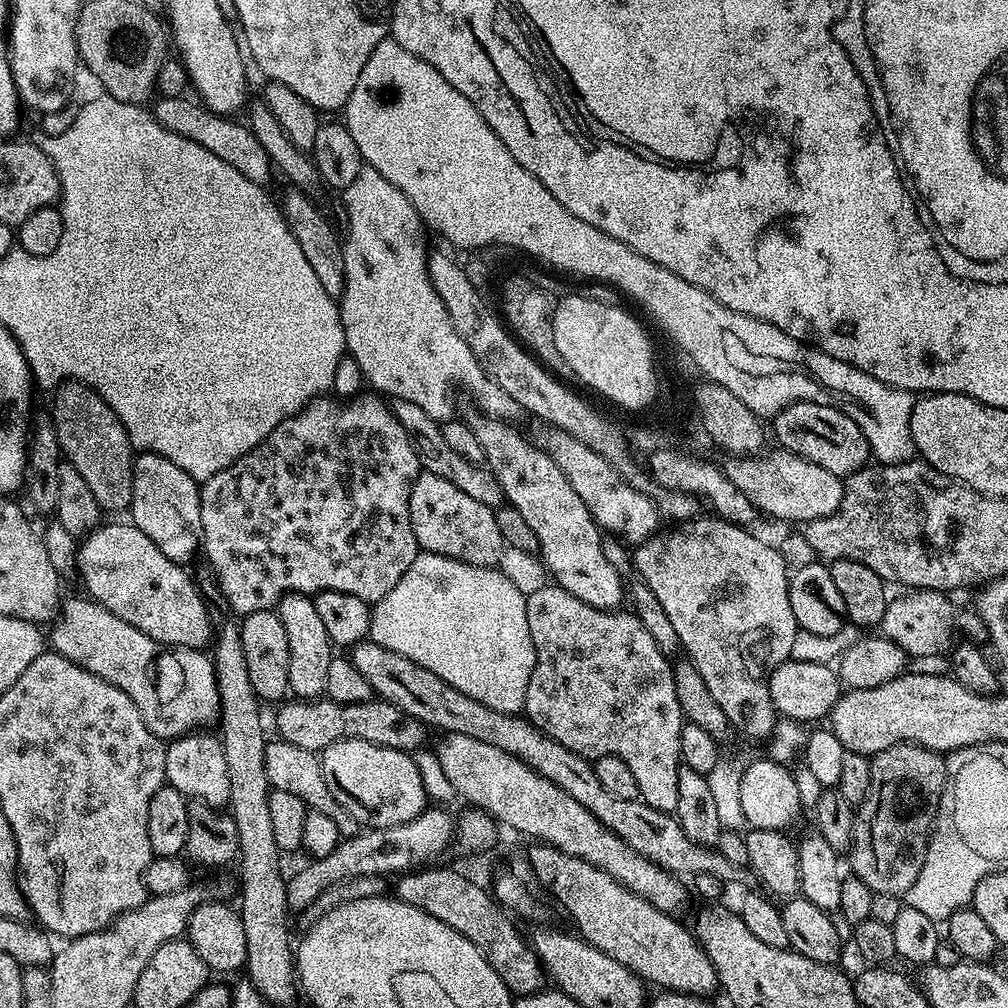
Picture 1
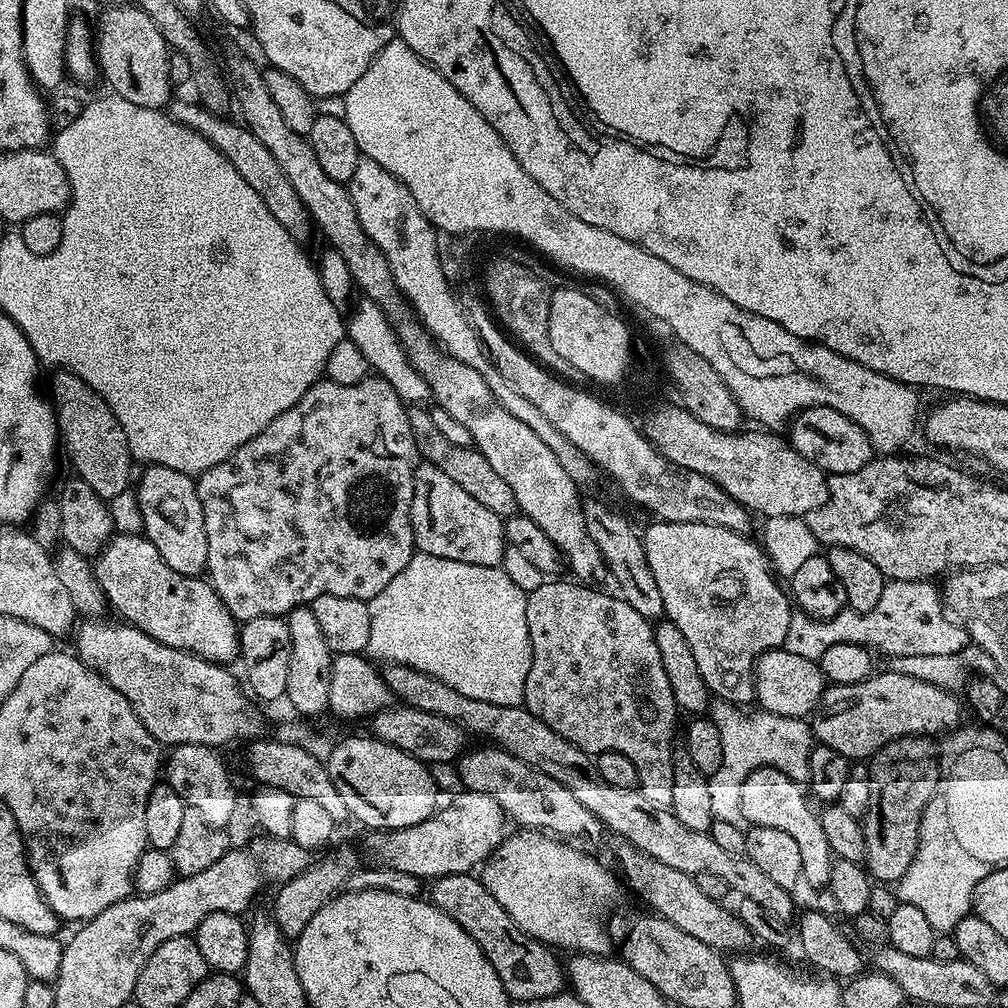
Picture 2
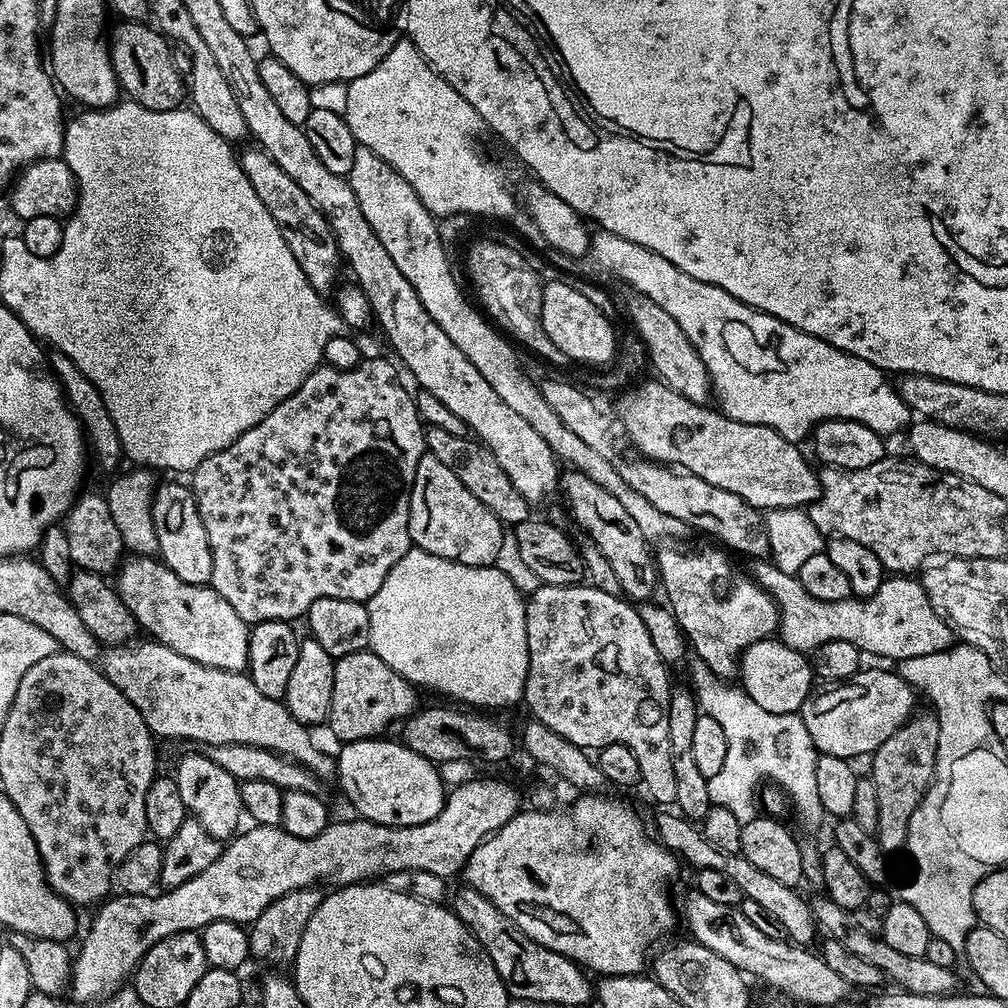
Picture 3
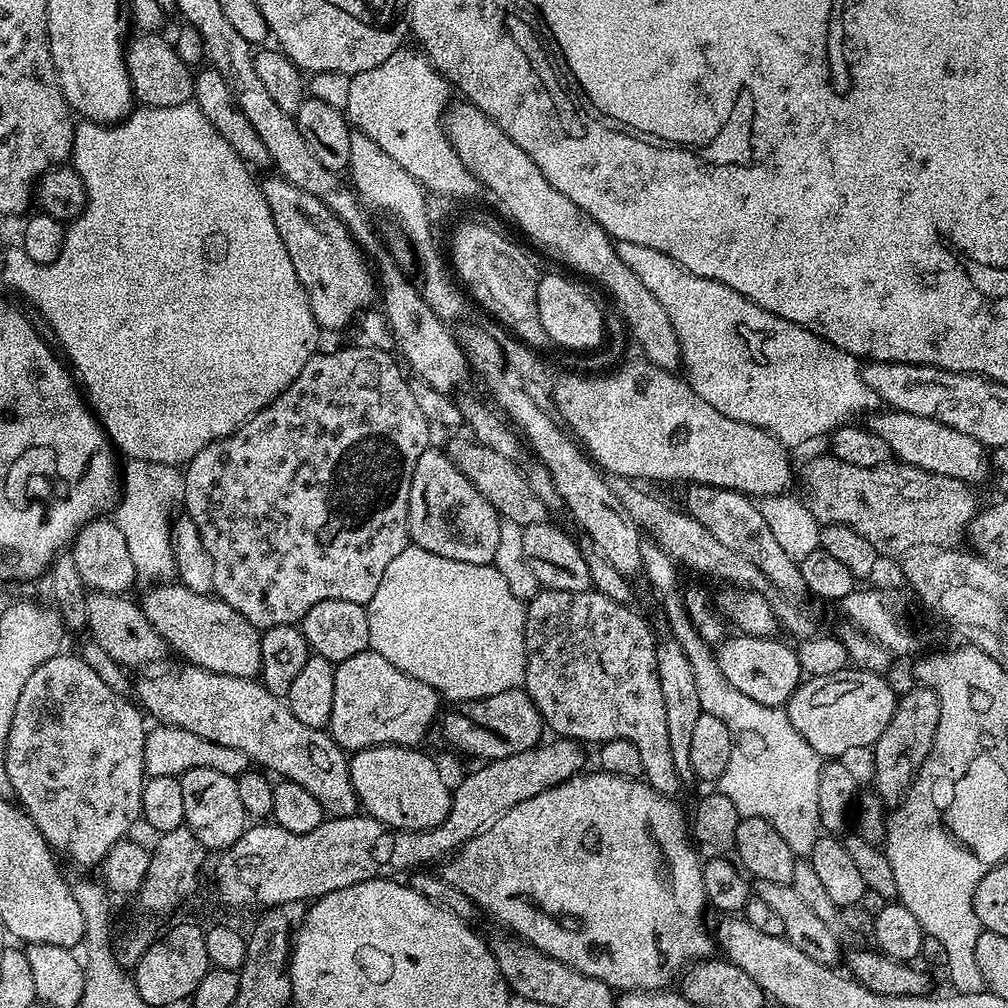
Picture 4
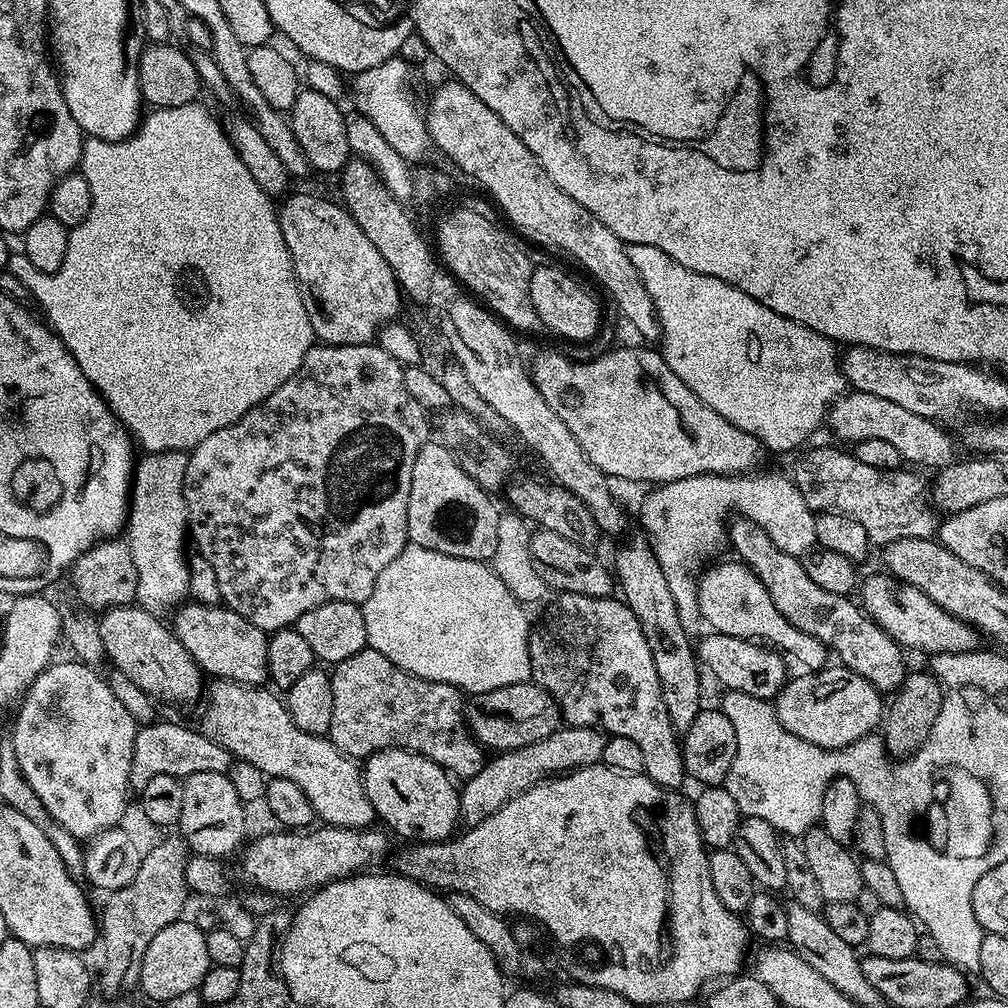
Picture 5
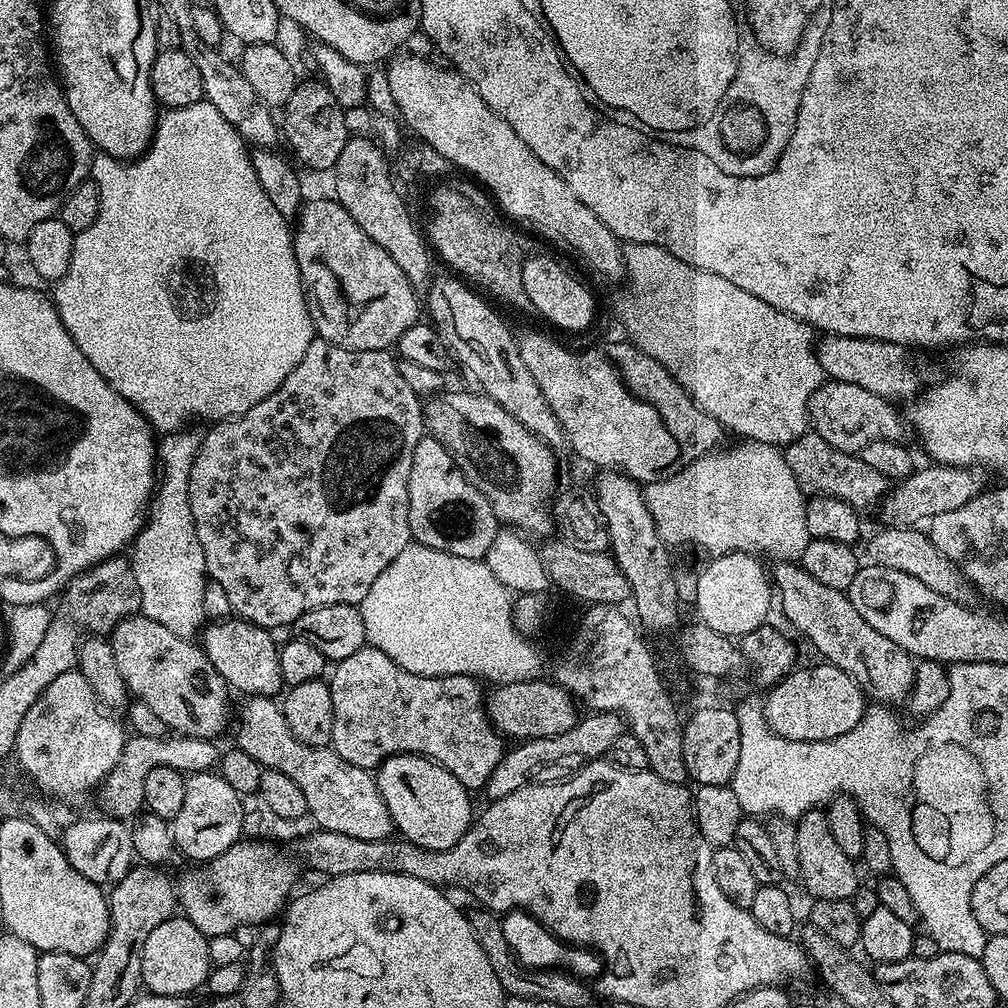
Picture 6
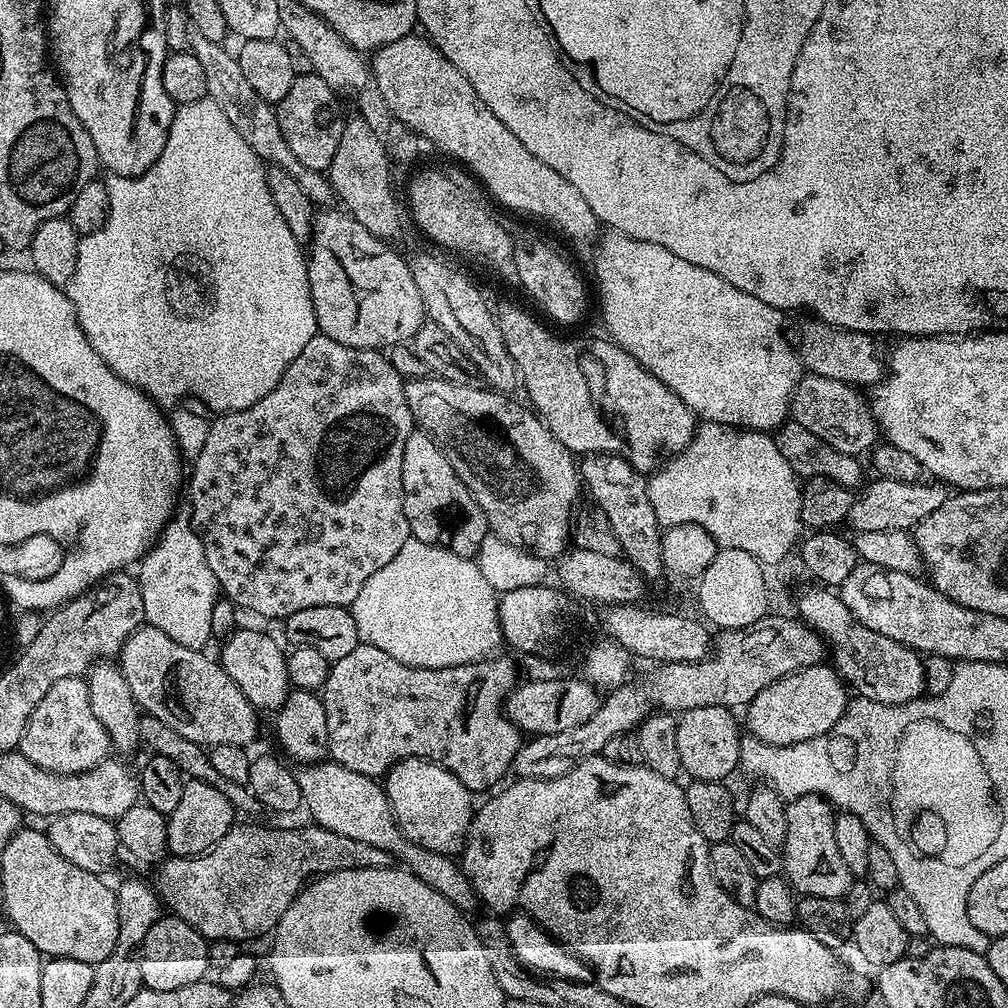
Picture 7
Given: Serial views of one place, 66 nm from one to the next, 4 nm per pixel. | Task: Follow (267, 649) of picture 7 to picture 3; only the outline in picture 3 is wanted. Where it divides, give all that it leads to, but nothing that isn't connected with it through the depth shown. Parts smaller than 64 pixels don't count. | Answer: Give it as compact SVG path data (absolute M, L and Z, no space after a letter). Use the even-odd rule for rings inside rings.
M133 555L119 565L114 587L124 599L124 604L134 614L137 625L149 632L149 637L165 644L170 650L182 654L182 658L190 658L194 662L202 662L202 666L210 666L227 672L244 672L248 667L250 654L250 625L242 618L222 594L218 594L210 586L182 582L178 574L174 574L159 559L152 556Z

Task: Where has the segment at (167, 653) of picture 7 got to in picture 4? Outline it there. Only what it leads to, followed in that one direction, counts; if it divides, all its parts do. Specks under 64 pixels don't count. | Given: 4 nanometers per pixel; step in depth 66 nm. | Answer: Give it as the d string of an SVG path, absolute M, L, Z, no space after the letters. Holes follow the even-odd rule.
M93 591L86 602L86 632L87 635L92 635L89 636L91 643L102 646L102 650L106 650L106 654L110 654L114 662L123 664L128 670L140 670L163 661L166 645L156 628L150 626L150 618L146 618L139 603L135 599L127 600L128 598L127 595L114 592Z

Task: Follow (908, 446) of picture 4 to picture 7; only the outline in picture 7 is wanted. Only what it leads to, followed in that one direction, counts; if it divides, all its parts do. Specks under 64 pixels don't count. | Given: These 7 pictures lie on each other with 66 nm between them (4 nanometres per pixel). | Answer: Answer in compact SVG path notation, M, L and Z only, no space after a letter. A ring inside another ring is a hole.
M811 374L801 375L800 385L792 396L790 416L795 423L806 426L810 434L818 434L822 442L834 446L842 454L863 457L878 443L878 425L869 401L859 387Z

